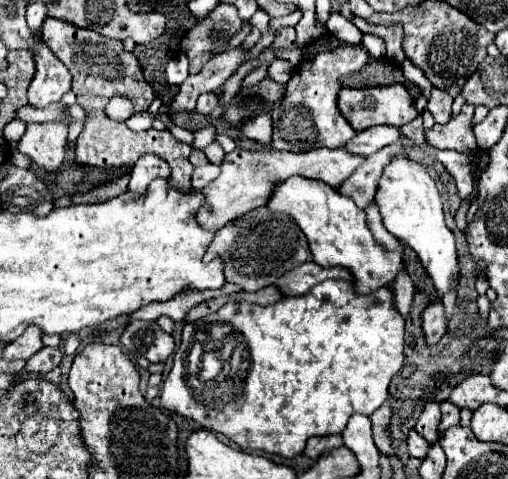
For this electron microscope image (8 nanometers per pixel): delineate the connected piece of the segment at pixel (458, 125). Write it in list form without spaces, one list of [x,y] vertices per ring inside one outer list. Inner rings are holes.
[[[463,105],[461,113],[451,119],[447,125],[433,125],[433,129],[425,131],[429,145],[435,149],[453,149],[465,155],[473,155],[478,145],[473,133],[473,105]]]

